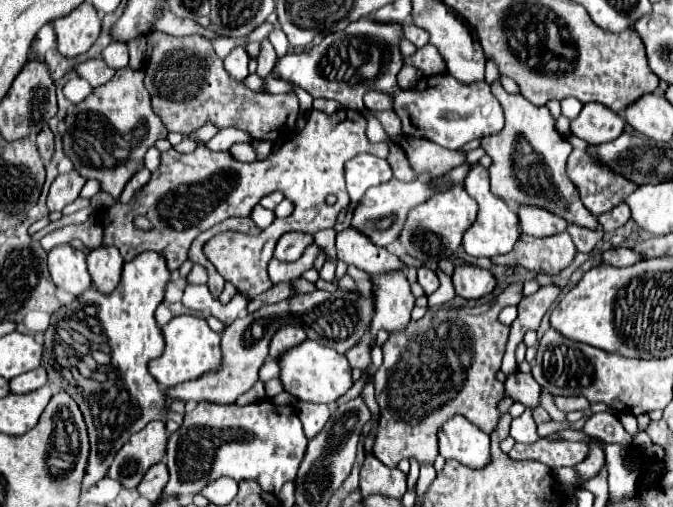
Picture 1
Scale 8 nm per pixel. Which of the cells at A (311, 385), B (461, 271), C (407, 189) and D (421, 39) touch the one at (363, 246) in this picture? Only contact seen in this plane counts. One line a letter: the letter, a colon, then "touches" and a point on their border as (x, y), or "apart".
A: apart
B: apart
C: touches (368, 238)
D: apart

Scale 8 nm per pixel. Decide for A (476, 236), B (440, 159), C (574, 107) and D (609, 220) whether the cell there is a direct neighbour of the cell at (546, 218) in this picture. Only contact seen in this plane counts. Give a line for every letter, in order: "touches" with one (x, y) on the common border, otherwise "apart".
A: touches (518, 218)
B: apart
C: apart
D: apart

